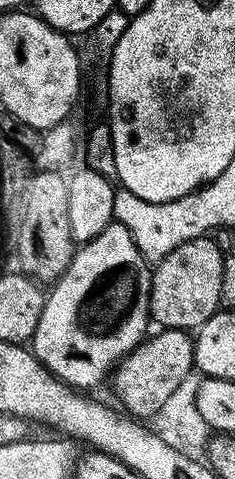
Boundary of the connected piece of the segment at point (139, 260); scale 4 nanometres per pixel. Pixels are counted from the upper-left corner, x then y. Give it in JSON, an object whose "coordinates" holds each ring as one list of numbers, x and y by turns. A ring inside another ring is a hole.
{"coordinates":[[114,220,90,242,81,243,81,245,75,249,74,259,70,261,68,268,58,277,58,281,49,287,46,295,46,303,44,304,44,312,40,312,40,324,36,324,36,332,32,339,32,352,34,355,36,355,61,382,68,383,68,385,74,387,74,389,79,392,93,391,90,389,92,389,93,386,100,385,105,378,107,381,118,363,121,362,126,355,131,354,131,352,142,343,147,337,148,331,151,329,151,327,149,328,149,326,152,326,152,319,150,316,151,273,151,263,147,262,144,255,141,254,140,248,134,243,133,236,130,234,128,228,120,222]]}

